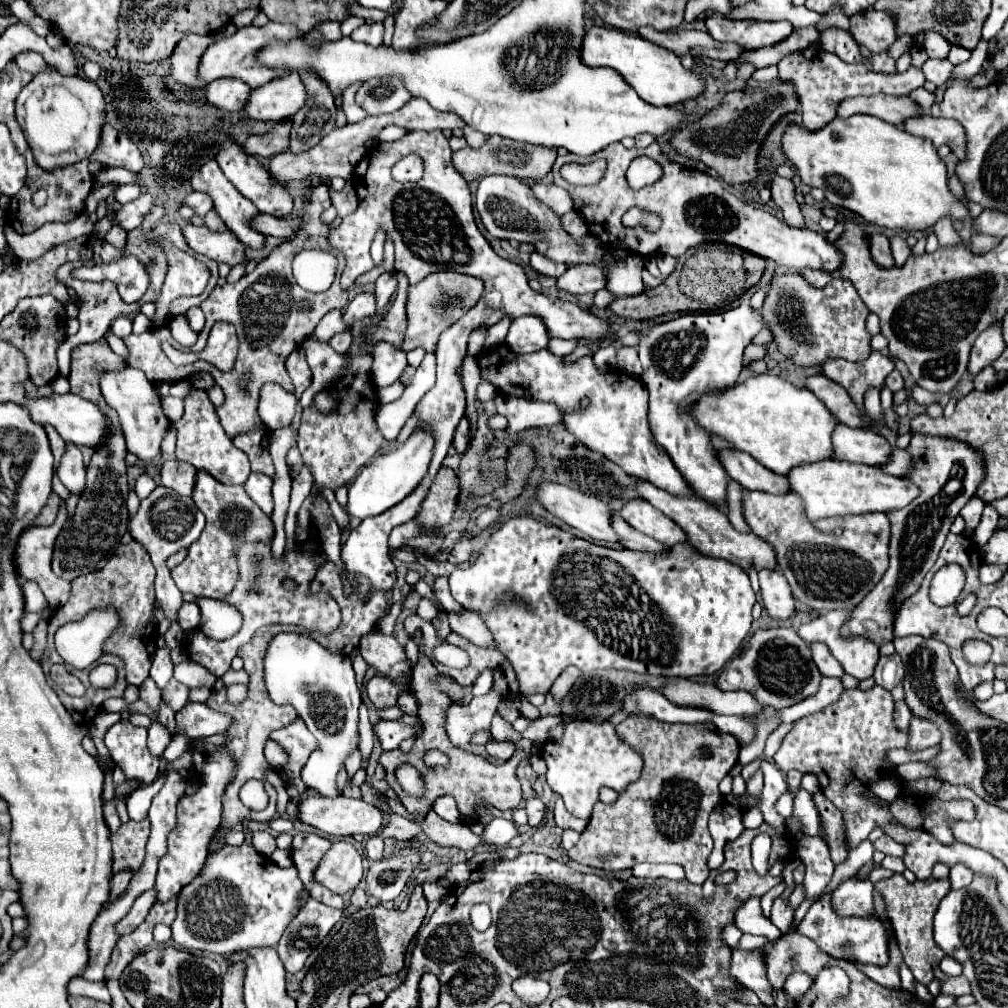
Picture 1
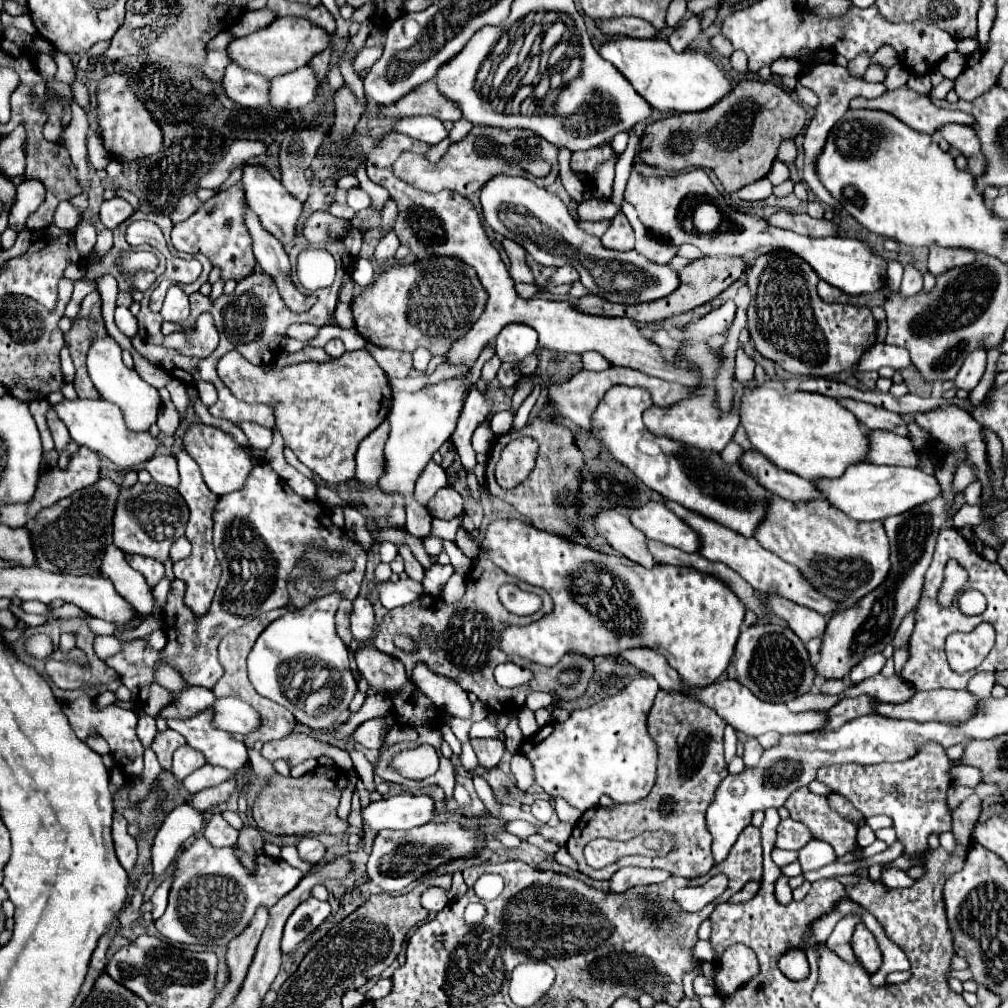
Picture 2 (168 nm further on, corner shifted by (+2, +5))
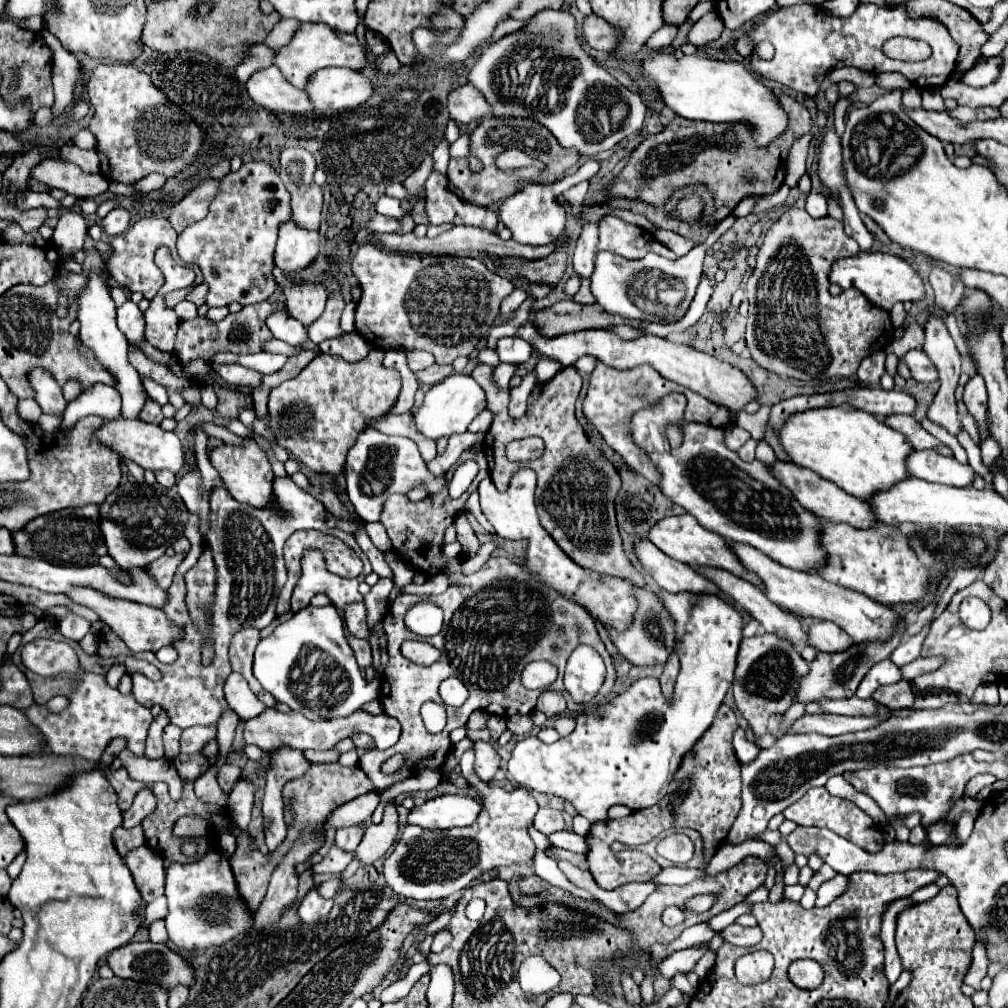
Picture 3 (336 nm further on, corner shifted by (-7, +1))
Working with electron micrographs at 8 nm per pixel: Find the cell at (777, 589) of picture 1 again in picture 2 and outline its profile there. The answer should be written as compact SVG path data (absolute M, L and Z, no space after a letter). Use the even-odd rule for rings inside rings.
M768 595L768 605L774 615L786 619L788 627L802 641L822 637L828 621L820 613L814 613L812 609L802 609L802 605L794 605L792 601L786 601L786 599L774 597L774 595Z

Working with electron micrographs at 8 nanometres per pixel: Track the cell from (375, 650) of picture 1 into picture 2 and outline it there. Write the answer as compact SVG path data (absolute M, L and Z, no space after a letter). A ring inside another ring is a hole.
M358 595L354 601L352 601L352 611L350 611L350 631L354 635L354 639L358 643L366 643L366 641L372 641L374 637L374 609L372 609L372 603Z

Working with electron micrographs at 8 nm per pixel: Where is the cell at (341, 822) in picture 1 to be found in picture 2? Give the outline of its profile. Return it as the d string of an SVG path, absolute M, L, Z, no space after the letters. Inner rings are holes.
M426 793L422 795L396 795L386 797L382 801L370 803L362 811L364 821L380 831L380 829L412 829L428 825L434 817L434 799Z

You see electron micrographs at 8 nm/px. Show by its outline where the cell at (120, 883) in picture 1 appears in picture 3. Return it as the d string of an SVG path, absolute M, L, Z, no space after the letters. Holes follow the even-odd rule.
M141 825L133 827L133 829L123 829L123 827L117 827L115 833L113 833L113 841L115 841L115 847L117 851L123 855L123 853L129 853L131 849L137 849L139 845L145 845L145 837L143 837L143 829Z

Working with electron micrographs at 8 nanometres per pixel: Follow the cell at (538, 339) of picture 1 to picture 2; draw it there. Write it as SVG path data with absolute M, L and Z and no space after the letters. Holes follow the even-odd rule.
M512 323L506 325L506 329L502 329L496 337L496 355L500 357L500 361L518 363L526 355L536 351L536 343L538 335L534 333L534 329L530 329L528 325Z

